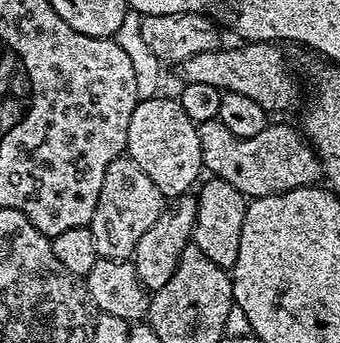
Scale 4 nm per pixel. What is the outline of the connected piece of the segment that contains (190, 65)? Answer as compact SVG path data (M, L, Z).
M242 42L241 47L218 49L211 53L199 53L195 57L187 57L187 61L179 64L182 80L185 83L203 81L203 85L215 85L215 89L231 93L243 93L243 97L251 97L258 105L263 105L266 113L273 111L289 111L297 102L300 104L301 87L280 51L276 42L254 43Z

